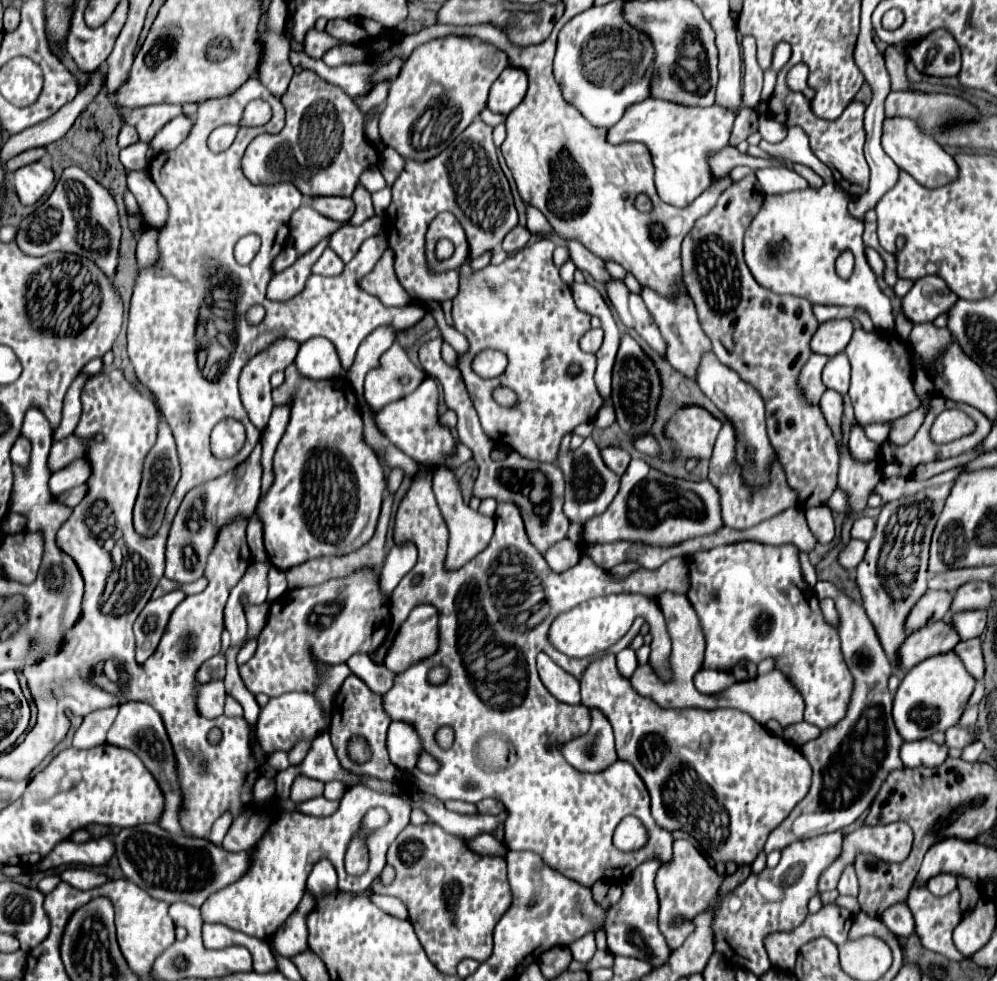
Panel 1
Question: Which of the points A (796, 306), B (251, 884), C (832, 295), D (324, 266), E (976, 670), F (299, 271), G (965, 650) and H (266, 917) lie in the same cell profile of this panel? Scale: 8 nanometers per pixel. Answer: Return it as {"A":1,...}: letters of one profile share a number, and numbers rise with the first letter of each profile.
{"A":1,"B":2,"C":3,"D":4,"E":5,"F":6,"G":5,"H":2}

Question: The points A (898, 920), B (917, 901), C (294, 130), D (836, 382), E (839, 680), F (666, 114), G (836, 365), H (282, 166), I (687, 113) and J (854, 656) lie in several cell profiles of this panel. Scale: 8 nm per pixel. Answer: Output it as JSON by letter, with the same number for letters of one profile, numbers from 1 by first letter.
{"A":1,"B":2,"C":3,"D":4,"E":5,"F":6,"G":4,"H":3,"I":6,"J":7}

